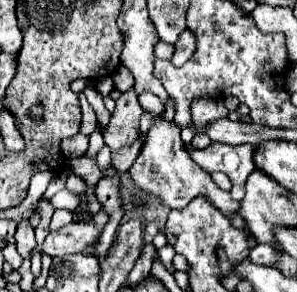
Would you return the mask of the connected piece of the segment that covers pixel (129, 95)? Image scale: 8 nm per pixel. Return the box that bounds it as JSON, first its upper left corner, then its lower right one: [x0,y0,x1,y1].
[105,88,143,150]

